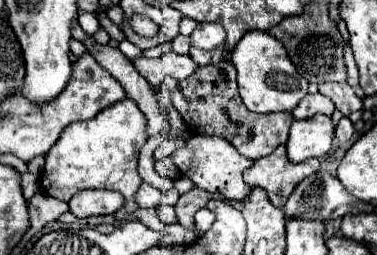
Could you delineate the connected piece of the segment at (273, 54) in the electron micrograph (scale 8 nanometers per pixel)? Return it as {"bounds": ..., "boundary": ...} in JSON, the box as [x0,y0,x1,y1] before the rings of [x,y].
{"bounds":[232,31,308,113],"boundary":[[[248,31],[232,51],[232,63],[238,71],[238,91],[244,105],[254,113],[292,111],[308,93],[306,79],[292,67],[284,45],[266,31]]]}

